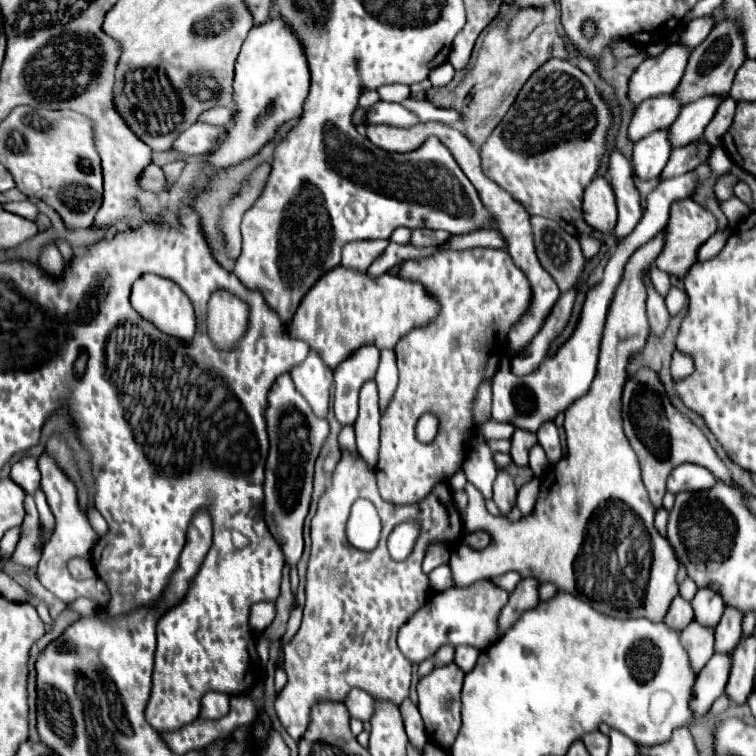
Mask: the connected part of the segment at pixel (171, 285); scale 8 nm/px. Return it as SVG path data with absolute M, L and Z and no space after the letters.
M142 275L140 285L132 287L130 303L142 317L146 317L162 333L170 337L180 337L182 341L192 341L196 333L196 317L194 317L192 301L174 281L166 281L158 275Z

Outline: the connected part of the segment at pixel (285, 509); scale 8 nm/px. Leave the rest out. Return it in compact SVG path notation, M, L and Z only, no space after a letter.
M288 373L280 375L270 389L266 421L270 437L270 455L266 461L266 481L264 481L264 495L266 495L264 517L272 537L280 543L286 555L288 567L296 569L304 551L302 525L312 495L314 463L330 433L330 425L326 419L320 419L312 413L308 401L296 391L294 381Z

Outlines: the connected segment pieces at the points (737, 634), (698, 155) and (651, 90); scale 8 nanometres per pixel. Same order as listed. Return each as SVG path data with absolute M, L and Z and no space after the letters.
M726 609L714 629L714 651L730 655L742 637L742 615Z
M696 141L696 143L690 143L686 147L680 147L680 149L674 149L664 171L662 171L662 179L672 179L672 177L678 177L678 175L684 175L688 171L692 171L694 167L698 167L700 163L706 161L706 151L710 151L710 145L704 141Z
M670 45L656 57L646 59L628 81L628 99L634 107L638 107L644 99L672 93L686 67L686 59L690 49L682 45Z

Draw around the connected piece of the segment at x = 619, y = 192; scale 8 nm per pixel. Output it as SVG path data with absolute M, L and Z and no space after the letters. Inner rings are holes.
M612 147L610 151L606 177L614 189L616 205L618 205L618 225L614 229L614 235L616 239L622 239L636 227L636 223L642 217L642 211L640 211L640 195L634 185L630 161L618 147Z

